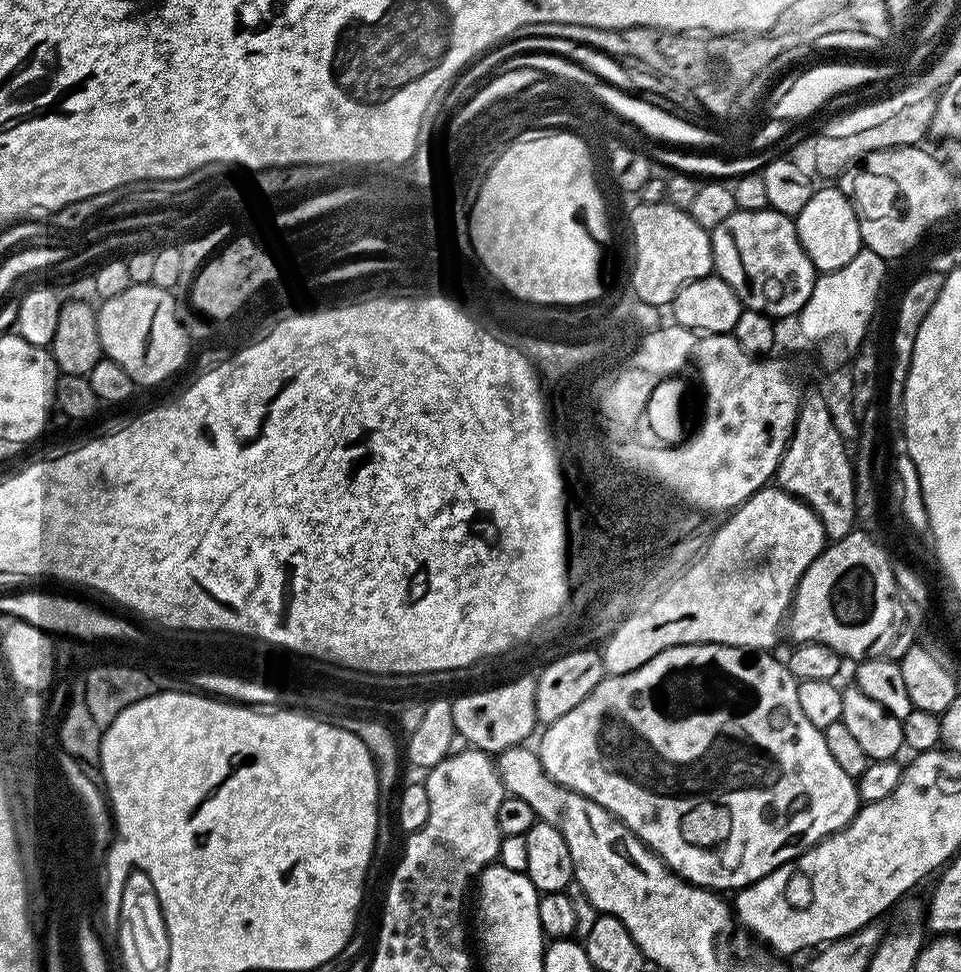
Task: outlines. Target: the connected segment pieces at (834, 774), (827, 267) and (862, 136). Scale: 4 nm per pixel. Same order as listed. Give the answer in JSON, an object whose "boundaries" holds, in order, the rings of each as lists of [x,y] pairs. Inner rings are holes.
{"boundaries":[[[[679,644],[662,650],[662,654],[654,654],[646,666],[630,670],[630,674],[605,675],[598,686],[594,686],[594,690],[590,690],[590,694],[582,698],[574,710],[570,710],[570,714],[562,714],[558,722],[543,729],[544,737],[538,743],[538,751],[546,774],[550,774],[554,782],[598,802],[598,806],[618,817],[650,851],[660,857],[664,865],[683,880],[721,894],[727,893],[727,888],[739,890],[758,882],[778,866],[801,856],[818,841],[825,840],[831,832],[843,830],[862,807],[857,781],[846,774],[846,770],[841,770],[838,762],[834,762],[830,749],[826,747],[823,731],[815,728],[810,718],[802,714],[802,706],[798,706],[798,681],[790,674],[787,663],[783,659],[775,660],[772,655],[768,650],[735,648],[725,644]]],[[[820,187],[813,191],[810,202],[806,202],[806,206],[802,206],[800,213],[794,217],[802,250],[806,250],[810,262],[814,262],[817,273],[842,270],[842,266],[846,266],[846,262],[850,262],[850,258],[854,258],[862,247],[854,206],[840,193],[839,187]]],[[[925,98],[922,102],[914,102],[910,106],[905,106],[888,120],[865,131],[839,138],[830,138],[824,131],[817,131],[815,134],[809,134],[804,141],[798,142],[790,150],[790,158],[794,162],[794,166],[798,166],[798,170],[806,173],[813,172],[817,177],[820,175],[824,179],[821,181],[824,182],[835,181],[843,174],[845,169],[856,163],[856,161],[861,160],[866,154],[877,152],[878,150],[914,148],[923,145],[925,143],[924,139],[929,139],[935,109],[935,99]]]]}

